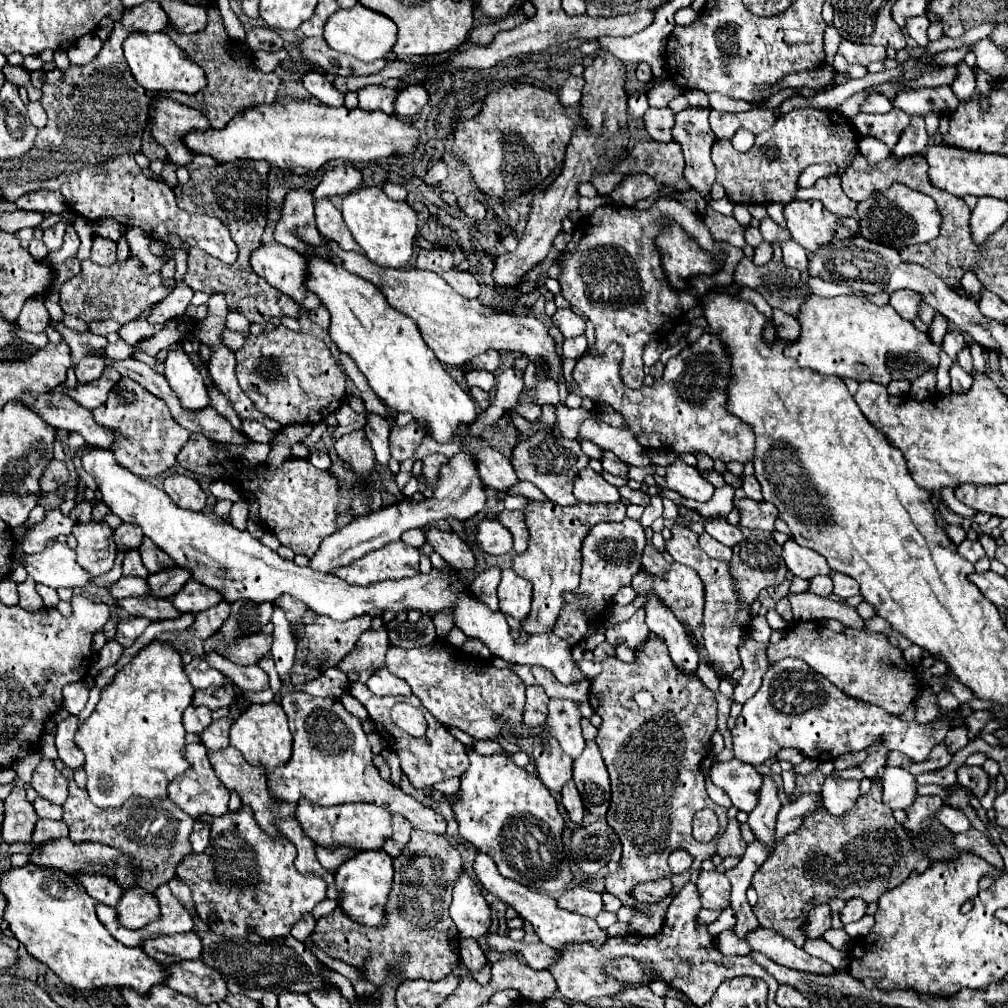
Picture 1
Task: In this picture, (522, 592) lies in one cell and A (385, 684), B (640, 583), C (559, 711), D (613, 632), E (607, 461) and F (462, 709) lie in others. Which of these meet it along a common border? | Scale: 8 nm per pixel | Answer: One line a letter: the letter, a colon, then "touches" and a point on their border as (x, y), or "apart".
A: apart
B: apart
C: apart
D: apart
E: apart
F: apart

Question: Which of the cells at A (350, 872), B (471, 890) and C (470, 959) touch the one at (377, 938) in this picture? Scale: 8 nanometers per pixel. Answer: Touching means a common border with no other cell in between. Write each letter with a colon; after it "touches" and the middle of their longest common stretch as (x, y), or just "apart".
A: touches (383, 906)
B: touches (451, 902)
C: touches (458, 949)

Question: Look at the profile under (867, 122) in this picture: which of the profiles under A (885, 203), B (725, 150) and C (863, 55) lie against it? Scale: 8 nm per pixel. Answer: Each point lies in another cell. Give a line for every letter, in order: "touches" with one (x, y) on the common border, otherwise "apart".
A: apart
B: touches (854, 129)
C: apart

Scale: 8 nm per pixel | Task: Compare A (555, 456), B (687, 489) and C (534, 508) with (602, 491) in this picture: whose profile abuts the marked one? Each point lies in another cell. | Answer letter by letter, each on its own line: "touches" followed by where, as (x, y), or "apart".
A: touches (573, 484)
B: apart
C: touches (599, 502)

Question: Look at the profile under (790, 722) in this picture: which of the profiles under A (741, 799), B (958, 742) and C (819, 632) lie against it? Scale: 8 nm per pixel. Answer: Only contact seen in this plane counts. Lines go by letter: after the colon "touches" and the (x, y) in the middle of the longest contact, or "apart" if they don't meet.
A: touches (743, 761)
B: touches (945, 734)
C: touches (835, 684)

